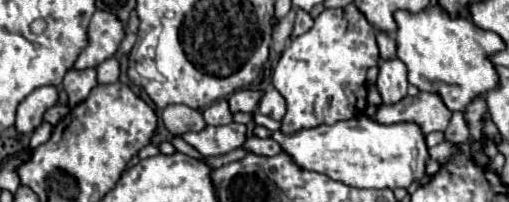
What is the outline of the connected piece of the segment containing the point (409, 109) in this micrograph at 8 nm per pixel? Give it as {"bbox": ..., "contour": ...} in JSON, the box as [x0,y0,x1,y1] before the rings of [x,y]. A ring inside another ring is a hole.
{"bbox":[371,92,451,134],"contour":[[[419,92],[417,96],[405,96],[393,106],[379,106],[371,118],[379,124],[415,122],[425,134],[429,134],[433,130],[445,130],[451,120],[451,112],[437,94]]]}

